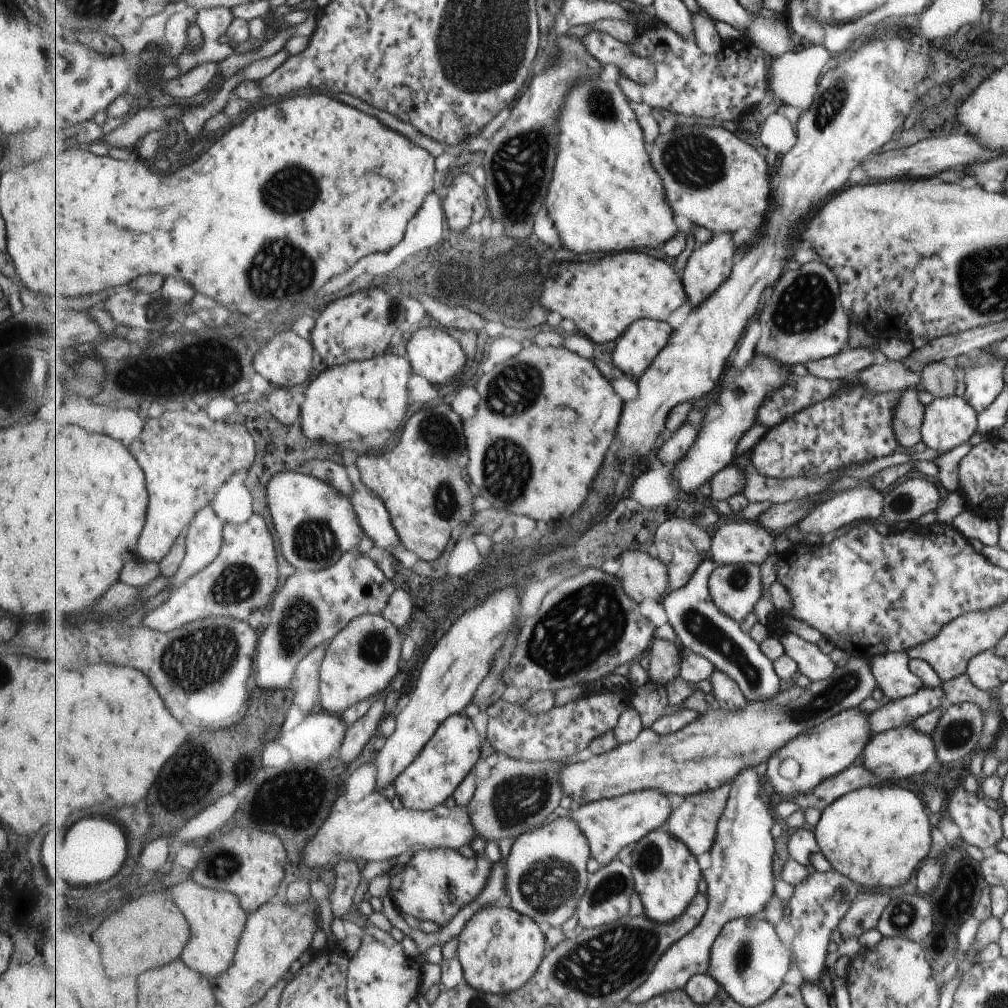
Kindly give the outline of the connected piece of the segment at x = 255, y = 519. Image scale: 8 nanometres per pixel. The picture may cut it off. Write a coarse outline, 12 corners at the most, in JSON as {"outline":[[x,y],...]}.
{"outline":[[265,517],[226,523],[217,558],[138,624],[171,632],[269,606],[279,562]]}

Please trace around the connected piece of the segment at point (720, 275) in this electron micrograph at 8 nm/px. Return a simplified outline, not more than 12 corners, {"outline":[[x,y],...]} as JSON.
{"outline":[[729,233],[696,246],[685,268],[689,304],[701,306],[738,259]]}

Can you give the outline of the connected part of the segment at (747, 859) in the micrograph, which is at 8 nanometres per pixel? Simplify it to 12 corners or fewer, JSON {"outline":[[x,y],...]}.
{"outline":[[754,768],[732,784],[704,871],[708,912],[628,1002],[706,973],[722,926],[773,900],[773,818]]}

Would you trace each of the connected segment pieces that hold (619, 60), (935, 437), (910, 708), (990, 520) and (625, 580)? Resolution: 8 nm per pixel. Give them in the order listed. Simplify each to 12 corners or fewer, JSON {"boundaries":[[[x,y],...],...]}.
{"boundaries":[[[601,32],[583,36],[588,51],[647,85],[656,65]],[[963,398],[924,408],[920,441],[939,453],[975,432],[977,413]],[[921,687],[868,716],[872,734],[907,727],[944,707],[942,687]],[[962,509],[951,523],[976,546],[998,543],[993,513]],[[627,550],[615,575],[635,602],[669,593],[668,566],[652,550]]]}

